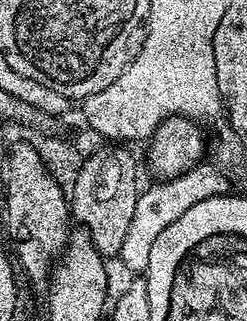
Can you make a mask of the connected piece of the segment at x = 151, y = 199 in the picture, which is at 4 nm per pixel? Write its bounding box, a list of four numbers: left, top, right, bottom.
[117,163,229,275]

